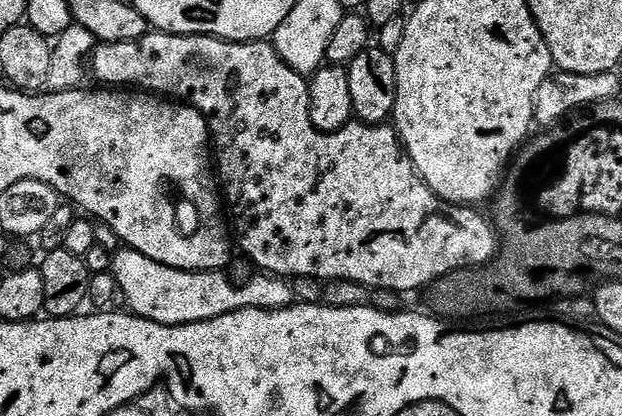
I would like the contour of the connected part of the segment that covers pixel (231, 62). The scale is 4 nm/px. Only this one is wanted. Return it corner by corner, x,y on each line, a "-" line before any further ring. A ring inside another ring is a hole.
149,33
143,35
141,39
130,43
100,43
95,48
90,56
90,71
96,74
97,84
111,85
116,89
143,89
148,93
155,93
160,97
167,97
172,101
179,101
189,107
197,107
204,115
204,120
208,123
208,134
211,142
214,144
214,163
218,168
218,179
222,184
223,194
226,196
226,207
230,212
231,222
234,224
234,235
238,240
238,247
248,254
248,259
252,263
257,263
261,272
270,274
272,276
291,277
293,275
296,279
341,279
344,283
361,283
364,287
381,287
384,291
416,291
419,287
427,288
429,285
442,278
444,275
450,274
452,271
458,271
461,268
481,268
485,264
492,263
498,255
498,236
494,230
493,224
488,223
479,215
479,210
473,209
468,205
453,205
445,203
443,199
439,199
435,193
424,183
424,178
416,172
416,167
412,163
412,159
408,156
407,151
404,150
399,135
395,130
388,125
377,125
374,123
362,123
353,121
348,123
342,129
337,131
320,131
314,125
314,121
310,121
310,89
308,88
309,80
305,76
298,74
294,69
290,69
290,65
286,65
286,61
282,61
282,57
277,53
276,48
272,46
271,42
261,41
258,43
231,43
225,39
219,39
213,35
169,35
167,33

